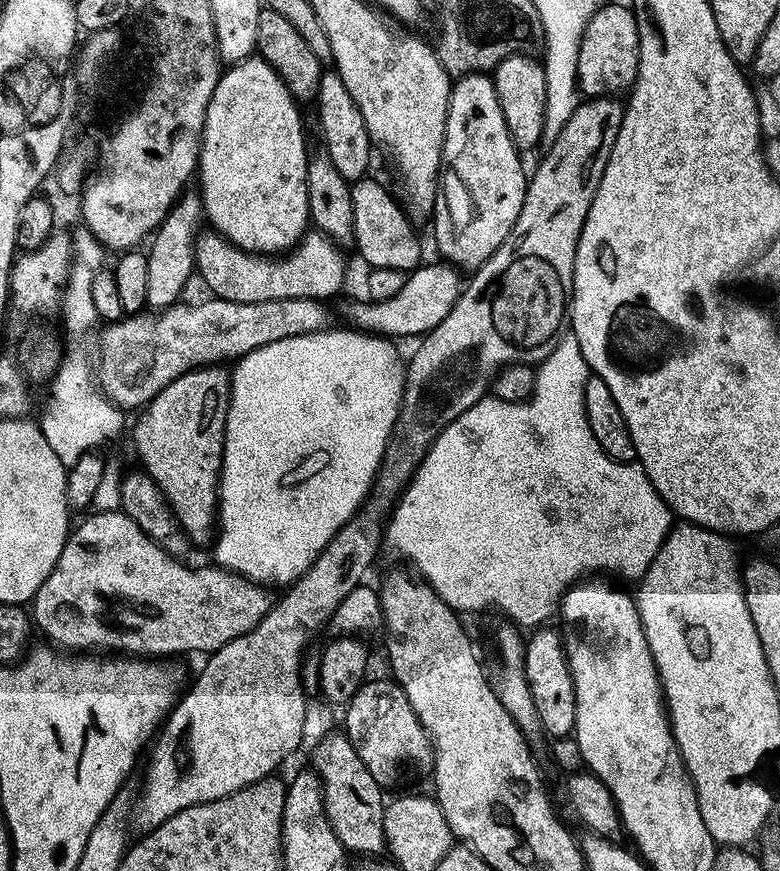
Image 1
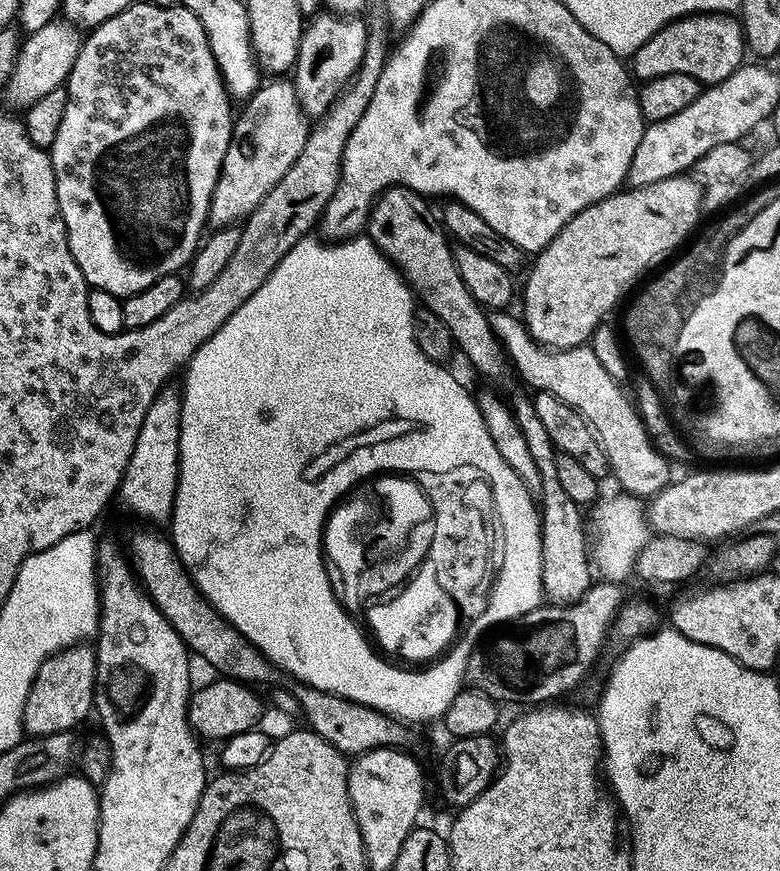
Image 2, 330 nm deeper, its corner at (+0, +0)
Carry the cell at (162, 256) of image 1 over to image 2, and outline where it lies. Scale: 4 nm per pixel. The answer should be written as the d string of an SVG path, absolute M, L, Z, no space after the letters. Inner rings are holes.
M272 78L261 83L256 93L248 97L244 108L239 109L232 125L233 141L228 145L220 167L220 177L214 186L208 207L208 224L227 228L243 221L270 194L282 174L294 166L310 131L309 117L300 109L296 88L291 79Z

